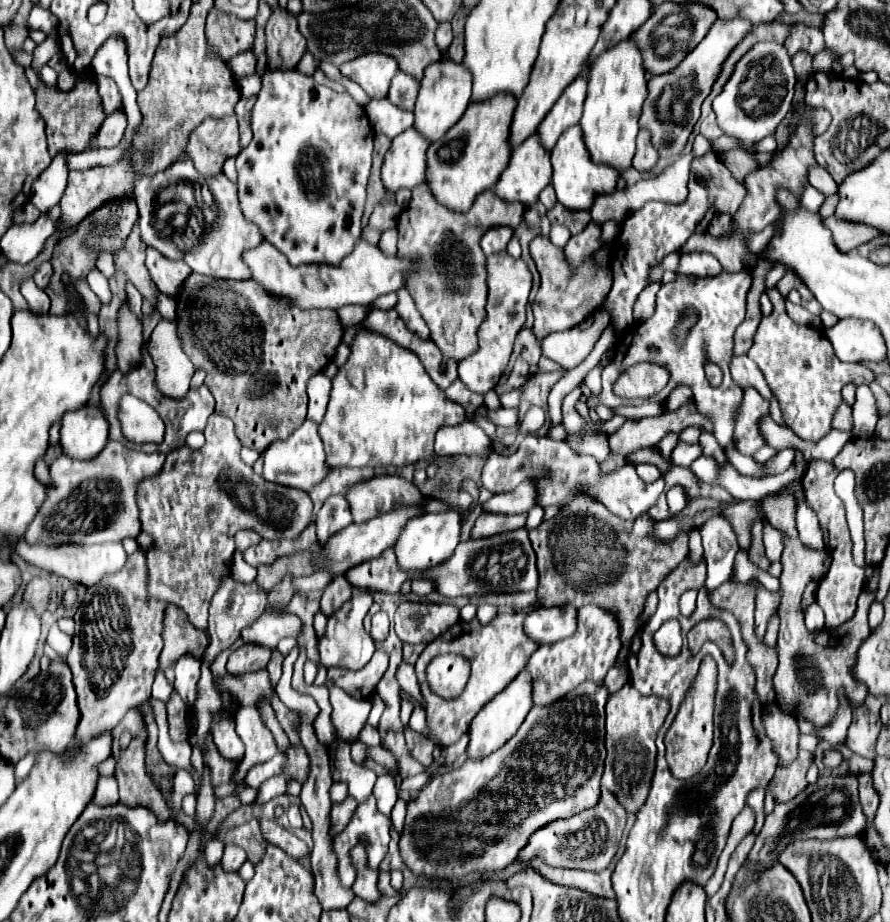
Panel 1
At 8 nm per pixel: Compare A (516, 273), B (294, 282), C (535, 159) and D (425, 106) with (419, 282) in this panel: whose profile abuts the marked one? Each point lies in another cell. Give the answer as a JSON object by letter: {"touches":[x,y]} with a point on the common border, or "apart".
{"A":{"touches":[485,310]},"B":{"touches":[408,270]},"C":{"touches":[508,200]},"D":"apart"}

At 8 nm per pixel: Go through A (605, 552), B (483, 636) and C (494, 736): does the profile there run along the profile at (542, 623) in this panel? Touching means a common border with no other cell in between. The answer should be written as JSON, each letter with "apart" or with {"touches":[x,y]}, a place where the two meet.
{"A":{"touches":[558,605]},"B":{"touches":[525,633]},"C":"apart"}

